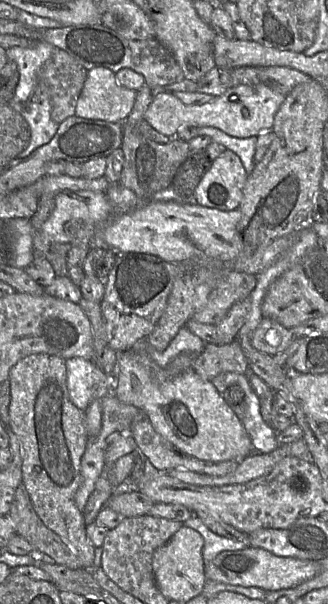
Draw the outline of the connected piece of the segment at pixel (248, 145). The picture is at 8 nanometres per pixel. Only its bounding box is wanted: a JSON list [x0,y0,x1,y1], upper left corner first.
[197,127,257,175]

